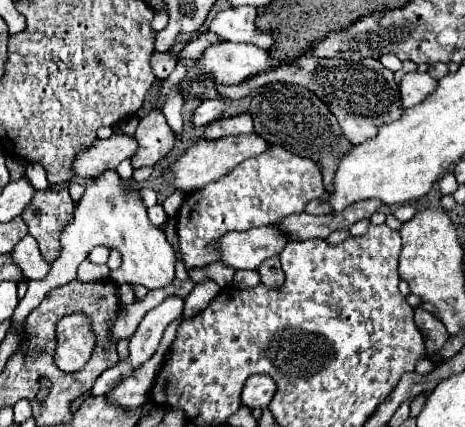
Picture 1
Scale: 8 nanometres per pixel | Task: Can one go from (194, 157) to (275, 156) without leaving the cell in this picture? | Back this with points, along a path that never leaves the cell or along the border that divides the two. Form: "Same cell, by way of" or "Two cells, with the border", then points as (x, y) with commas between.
Two cells, with the border (185, 192), (195, 191), (197, 188), (205, 187), (208, 183), (221, 179), (224, 175), (229, 175), (242, 161), (265, 153), (271, 146)

